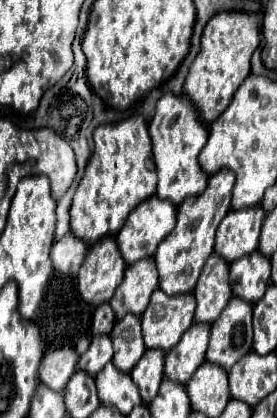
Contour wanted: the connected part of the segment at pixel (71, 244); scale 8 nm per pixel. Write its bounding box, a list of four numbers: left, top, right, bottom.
[51,233,87,277]

